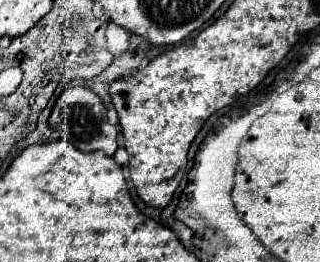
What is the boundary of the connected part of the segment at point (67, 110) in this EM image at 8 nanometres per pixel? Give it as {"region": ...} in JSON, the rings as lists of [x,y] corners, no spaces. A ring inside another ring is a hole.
{"region":[[[84,87],[66,89],[60,95],[58,103],[54,105],[48,123],[58,139],[70,141],[70,145],[74,145],[78,151],[84,151],[84,153],[102,151],[108,157],[112,157],[118,149],[118,127],[106,119],[106,109],[100,97],[90,89],[84,89]]]}

